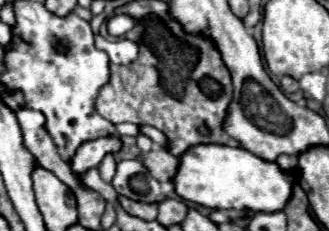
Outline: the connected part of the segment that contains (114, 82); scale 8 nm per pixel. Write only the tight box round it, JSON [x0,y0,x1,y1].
[96,19,238,157]

